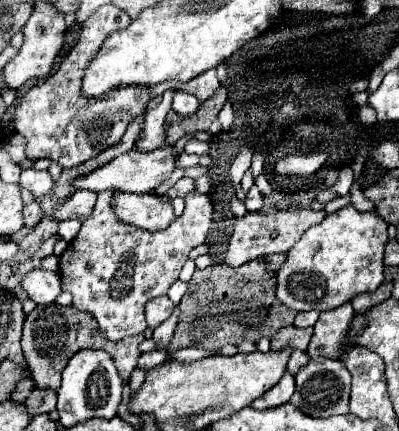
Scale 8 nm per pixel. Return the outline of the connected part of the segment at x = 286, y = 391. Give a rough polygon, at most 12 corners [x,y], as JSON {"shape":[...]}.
{"shape":[[285,372],[265,396],[251,406],[255,410],[289,402],[295,378]]}

